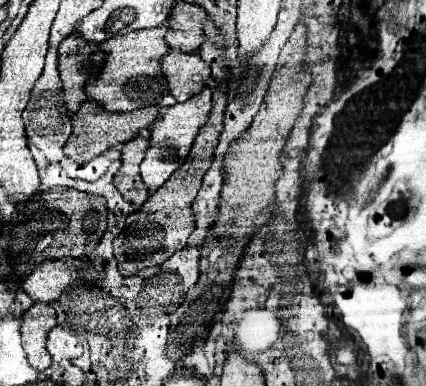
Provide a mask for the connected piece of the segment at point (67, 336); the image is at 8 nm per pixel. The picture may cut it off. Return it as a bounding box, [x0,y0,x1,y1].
[48,325,82,361]

